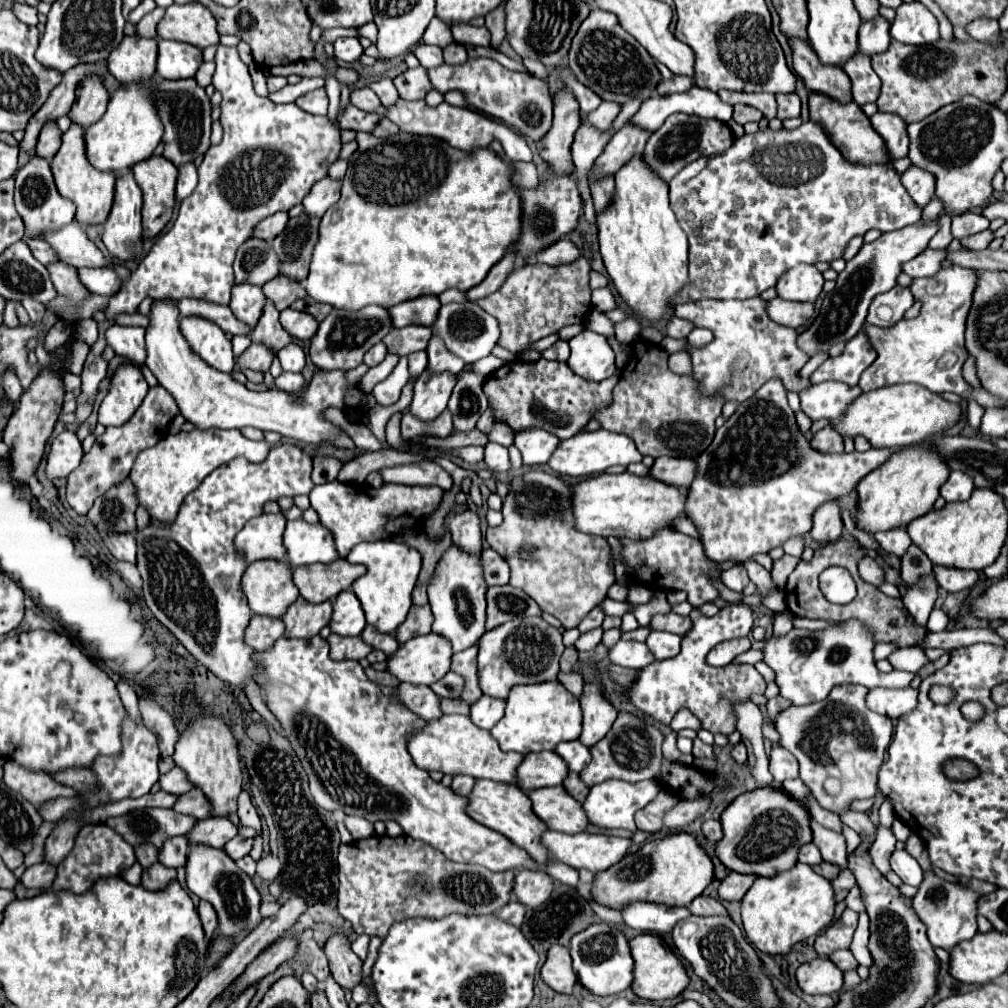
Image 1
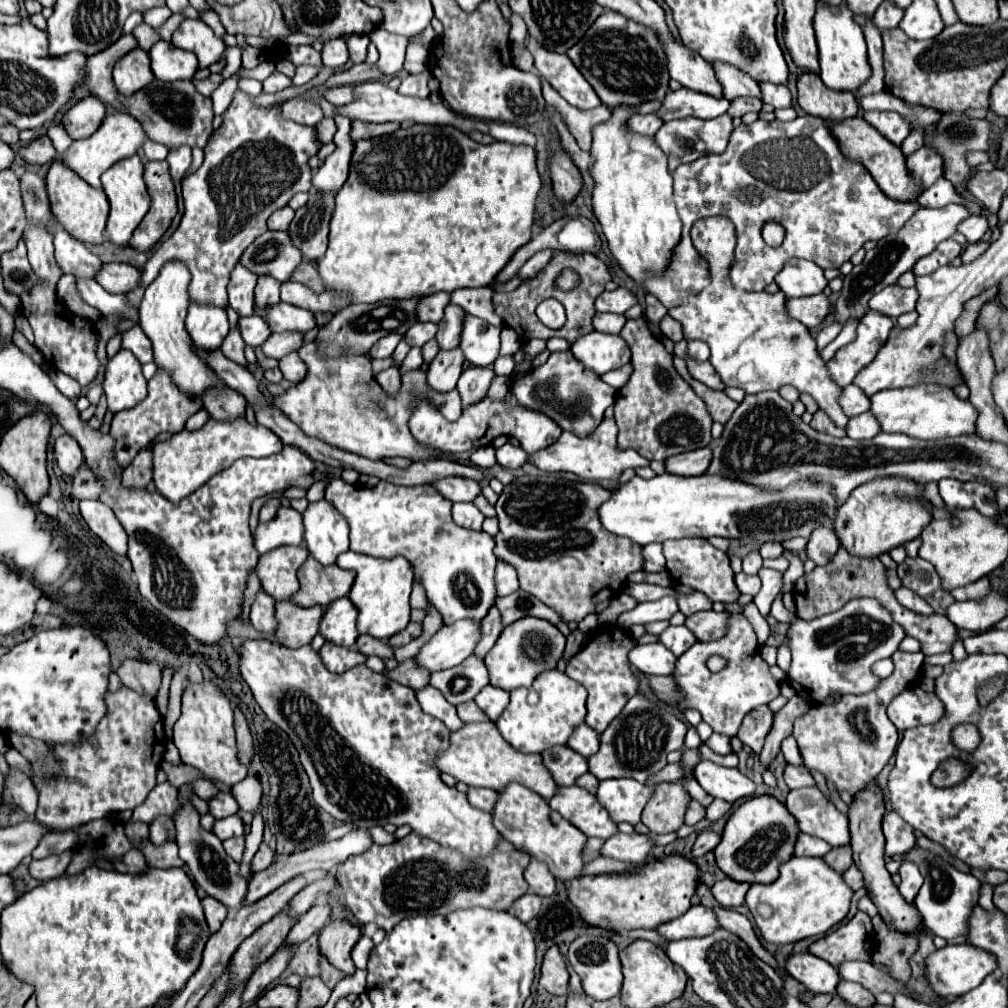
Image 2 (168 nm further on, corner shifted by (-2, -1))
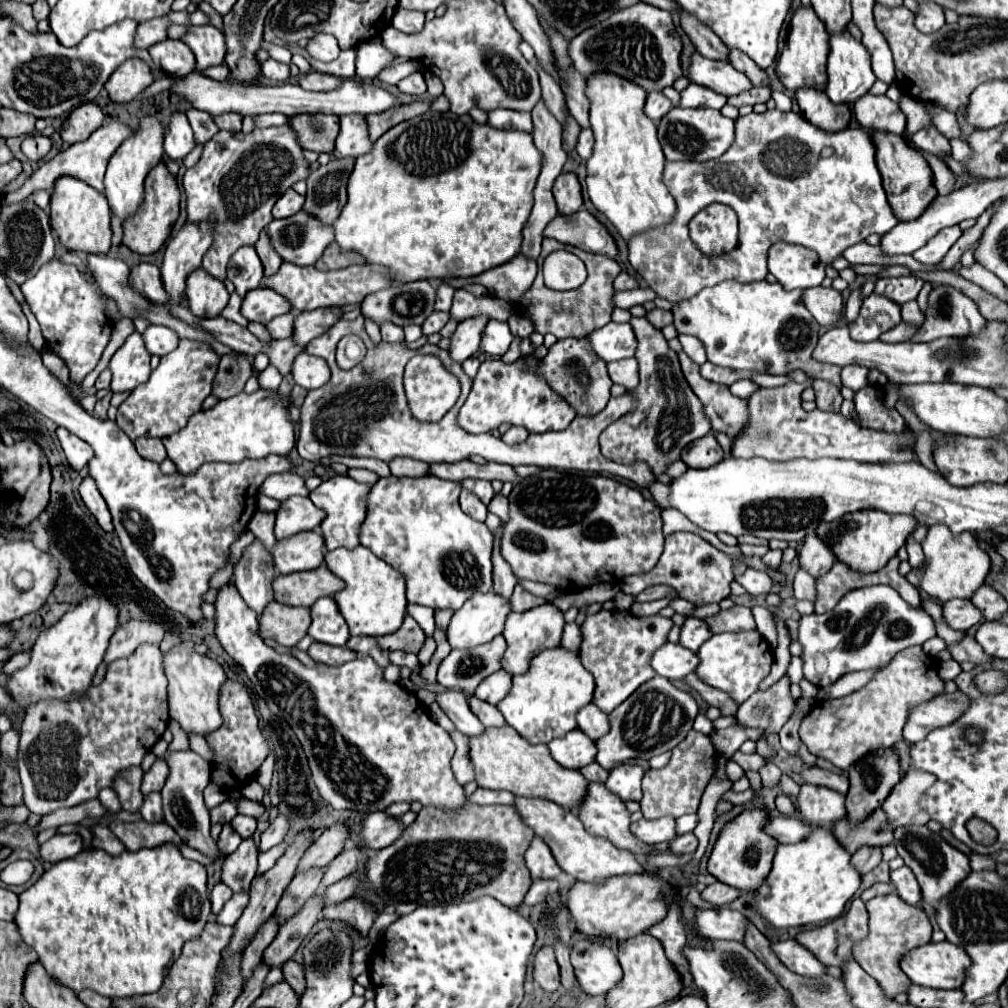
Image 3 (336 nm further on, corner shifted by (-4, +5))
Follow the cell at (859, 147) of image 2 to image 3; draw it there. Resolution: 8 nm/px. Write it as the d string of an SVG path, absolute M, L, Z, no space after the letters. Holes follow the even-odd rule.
M870 131L874 147L876 147L876 165L882 175L882 183L888 195L888 203L892 205L896 217L900 221L916 219L922 215L926 205L932 203L932 199L938 195L936 187L932 183L932 169L928 161L922 157L920 151L912 149L904 137L900 135L886 135L886 131Z

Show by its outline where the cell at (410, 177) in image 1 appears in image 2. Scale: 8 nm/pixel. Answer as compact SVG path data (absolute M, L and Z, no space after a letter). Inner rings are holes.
M412 125L402 127L390 135L374 137L368 141L356 141L356 149L350 163L350 175L342 189L336 193L336 209L330 221L330 243L326 255L318 261L318 271L328 289L340 289L354 303L376 303L382 299L426 297L438 291L452 293L462 287L486 287L492 285L496 275L512 259L512 255L530 241L536 195L540 191L540 175L534 161L534 149L528 145L512 145L506 141L494 141L490 145L474 143L466 133L452 125Z

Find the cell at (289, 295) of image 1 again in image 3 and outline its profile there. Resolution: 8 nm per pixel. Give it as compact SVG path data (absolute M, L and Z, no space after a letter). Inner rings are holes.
M330 243L330 247L326 247L326 251L322 253L322 259L318 259L314 267L318 267L320 271L334 271L334 269L342 269L354 263L362 263L362 257L354 253L342 253L336 243Z

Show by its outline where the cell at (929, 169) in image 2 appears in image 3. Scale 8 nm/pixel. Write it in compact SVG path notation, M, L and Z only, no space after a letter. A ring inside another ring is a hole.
M928 127L928 129L918 131L918 133L912 137L912 143L914 143L918 149L922 149L922 151L926 151L926 153L932 153L932 155L936 155L936 157L944 157L944 155L948 155L948 153L952 151L950 141L948 141L942 133L938 133L936 127Z

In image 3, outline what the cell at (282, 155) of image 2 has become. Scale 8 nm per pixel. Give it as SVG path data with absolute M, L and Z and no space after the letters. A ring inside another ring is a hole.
M290 125L282 127L268 127L260 129L256 127L250 133L230 133L230 131L218 131L206 145L200 161L184 173L184 191L186 191L186 205L188 205L188 217L186 223L202 223L210 221L214 215L214 241L206 255L202 257L202 269L212 275L214 279L226 281L226 269L228 261L234 251L238 251L244 245L254 245L258 241L260 231L272 221L272 207L274 203L296 183L304 181L310 173L308 161L302 155L302 147L296 139L296 133Z

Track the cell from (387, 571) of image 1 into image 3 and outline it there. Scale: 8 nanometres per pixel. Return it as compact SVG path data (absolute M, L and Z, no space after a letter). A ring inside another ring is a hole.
M358 545L356 549L328 551L324 561L328 569L334 571L336 577L346 581L346 587L338 591L334 599L350 627L350 635L380 637L380 635L390 635L398 631L398 627L402 627L408 599L406 599L406 579L398 569L378 559L362 545Z

